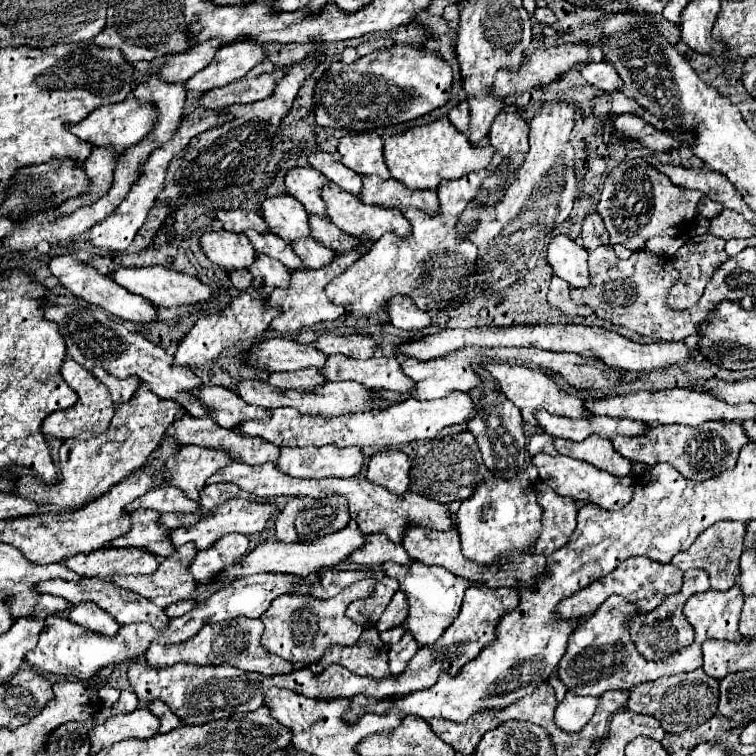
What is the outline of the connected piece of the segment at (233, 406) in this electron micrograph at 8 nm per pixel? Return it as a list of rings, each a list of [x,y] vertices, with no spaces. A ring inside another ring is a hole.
[[[202,387],[200,391],[196,391],[196,397],[200,399],[200,403],[206,403],[204,407],[214,409],[212,413],[214,423],[226,429],[232,429],[242,421],[262,419],[270,413],[268,409],[244,403],[236,393],[224,387]]]

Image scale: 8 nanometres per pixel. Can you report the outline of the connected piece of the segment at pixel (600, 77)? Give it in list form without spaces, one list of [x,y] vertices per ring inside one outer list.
[[[600,61],[600,63],[588,63],[588,65],[584,65],[580,69],[580,73],[582,73],[582,77],[590,85],[594,85],[594,87],[606,91],[606,93],[614,93],[614,91],[622,89],[620,75],[612,69],[612,65],[604,63],[604,61]]]

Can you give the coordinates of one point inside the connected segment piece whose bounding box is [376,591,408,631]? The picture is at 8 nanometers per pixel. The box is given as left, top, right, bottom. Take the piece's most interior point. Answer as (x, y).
(397, 611)

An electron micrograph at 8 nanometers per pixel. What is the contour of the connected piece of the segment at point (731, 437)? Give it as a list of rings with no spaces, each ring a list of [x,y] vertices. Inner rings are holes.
[[[708,421],[700,427],[648,425],[648,431],[644,431],[644,435],[636,435],[636,437],[618,435],[612,443],[614,443],[614,449],[622,457],[630,459],[632,463],[644,463],[650,467],[658,463],[670,463],[686,479],[704,481],[704,479],[720,475],[726,469],[732,469],[740,449],[748,443],[748,437],[740,423]]]

